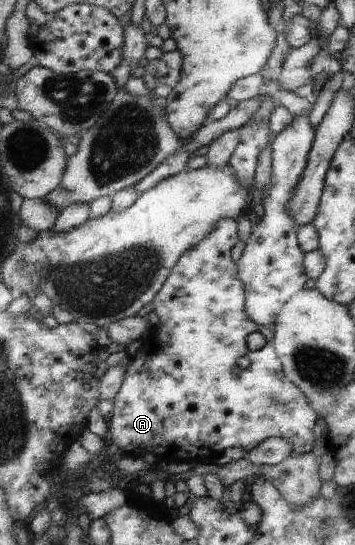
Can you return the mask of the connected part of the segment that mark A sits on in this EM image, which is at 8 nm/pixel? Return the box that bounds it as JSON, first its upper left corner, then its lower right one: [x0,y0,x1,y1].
[108,219,319,462]

